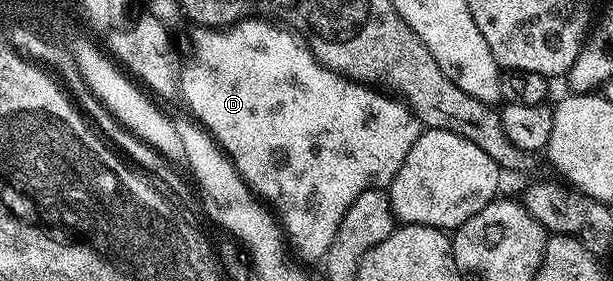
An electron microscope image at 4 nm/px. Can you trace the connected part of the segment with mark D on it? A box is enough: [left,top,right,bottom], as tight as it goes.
[179,16,421,264]

